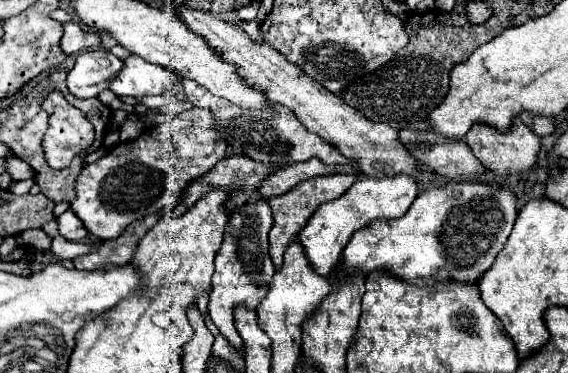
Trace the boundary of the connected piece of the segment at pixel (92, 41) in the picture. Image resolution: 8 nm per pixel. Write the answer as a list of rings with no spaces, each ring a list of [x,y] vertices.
[[[65,22],[63,24],[63,38],[61,38],[61,48],[65,54],[79,54],[83,50],[91,50],[99,46],[99,34],[91,30],[83,30],[77,22]]]

